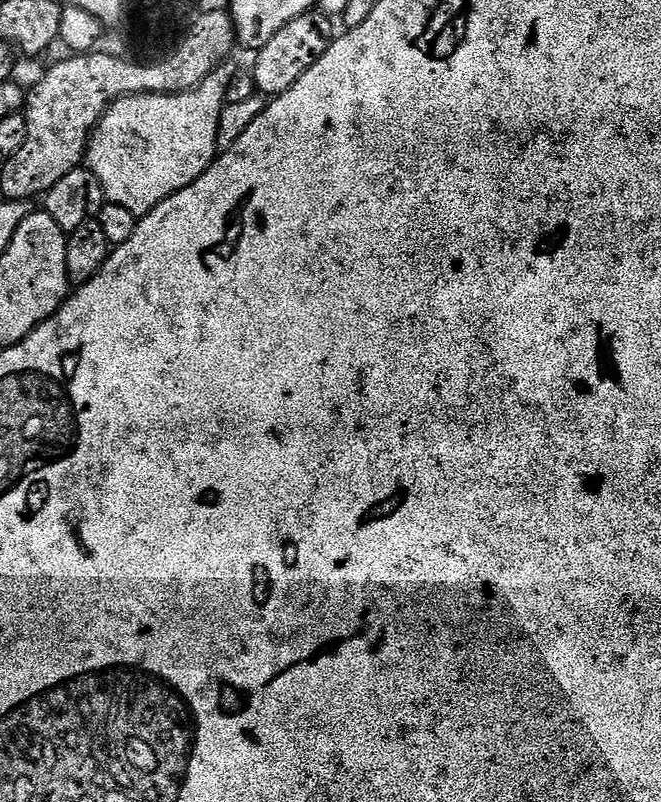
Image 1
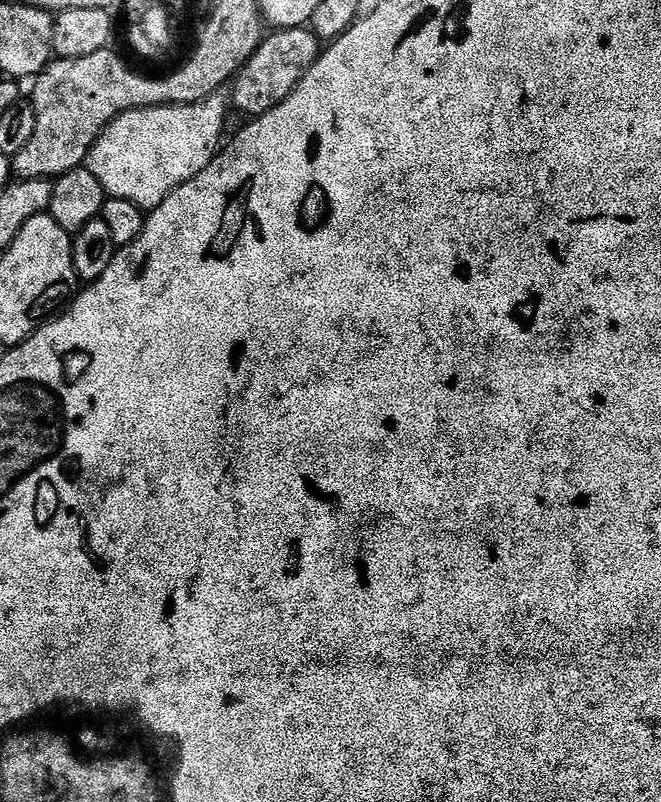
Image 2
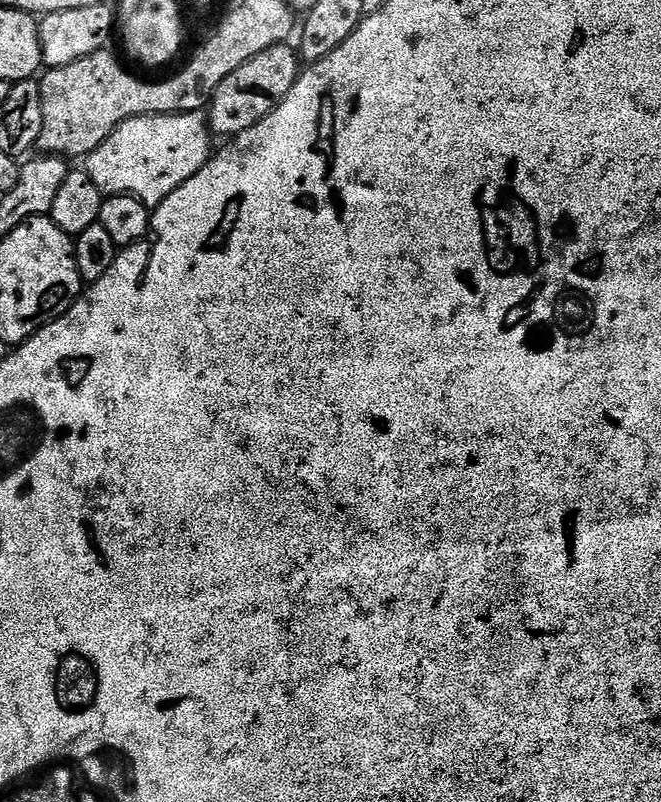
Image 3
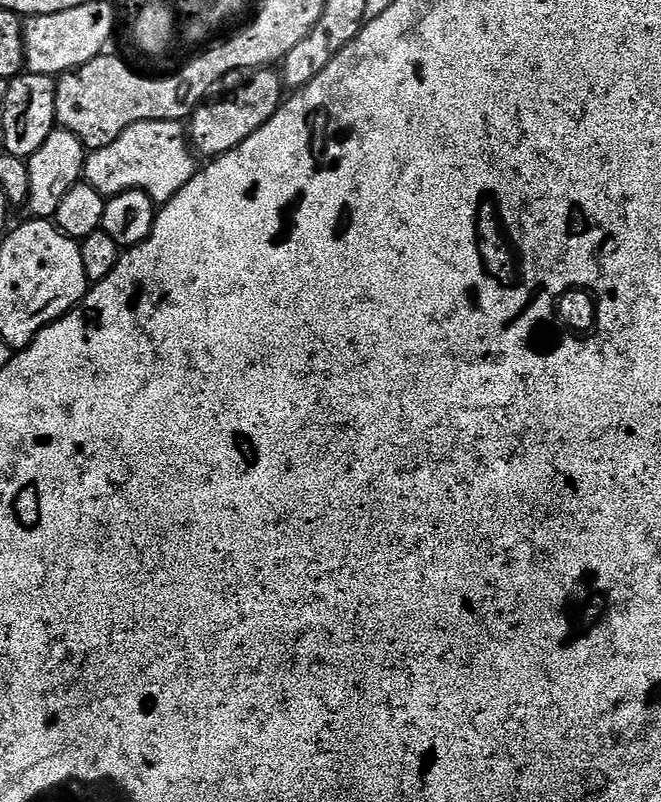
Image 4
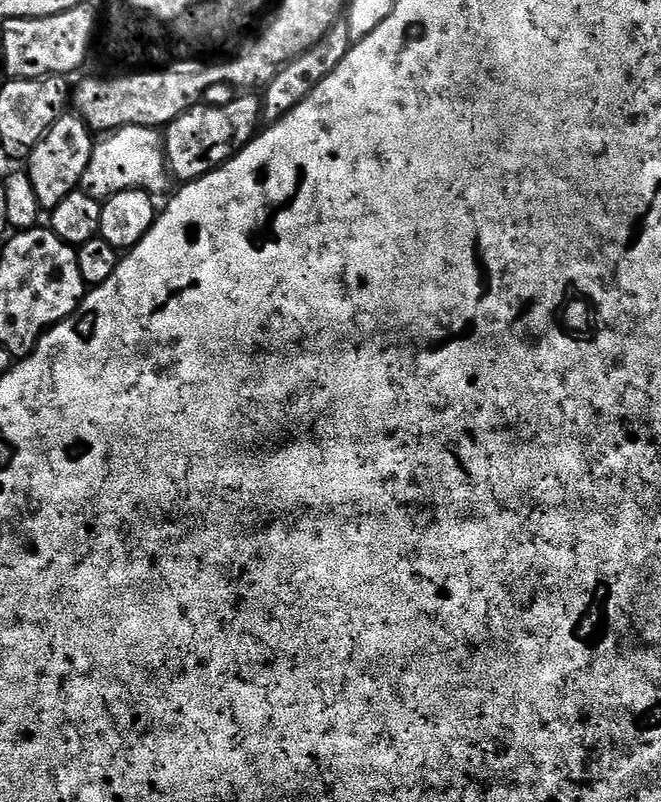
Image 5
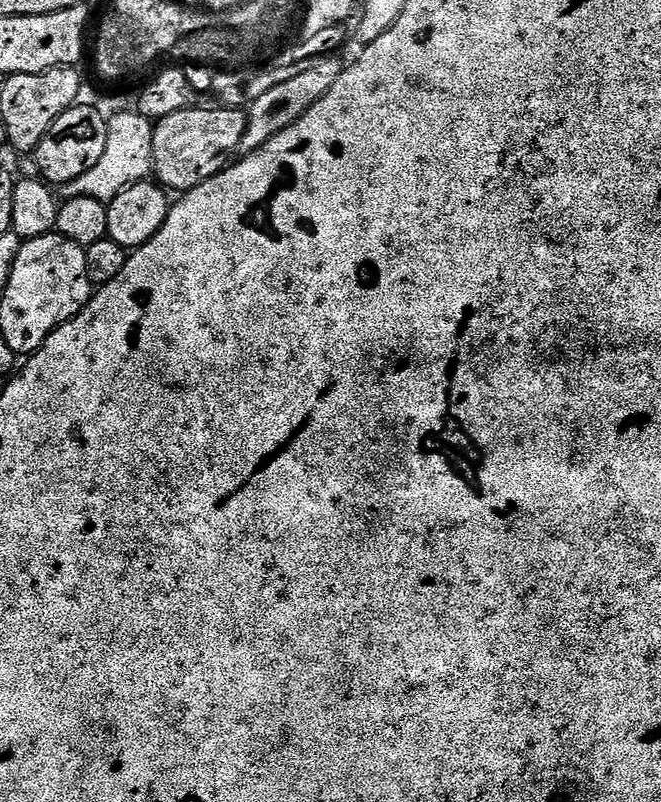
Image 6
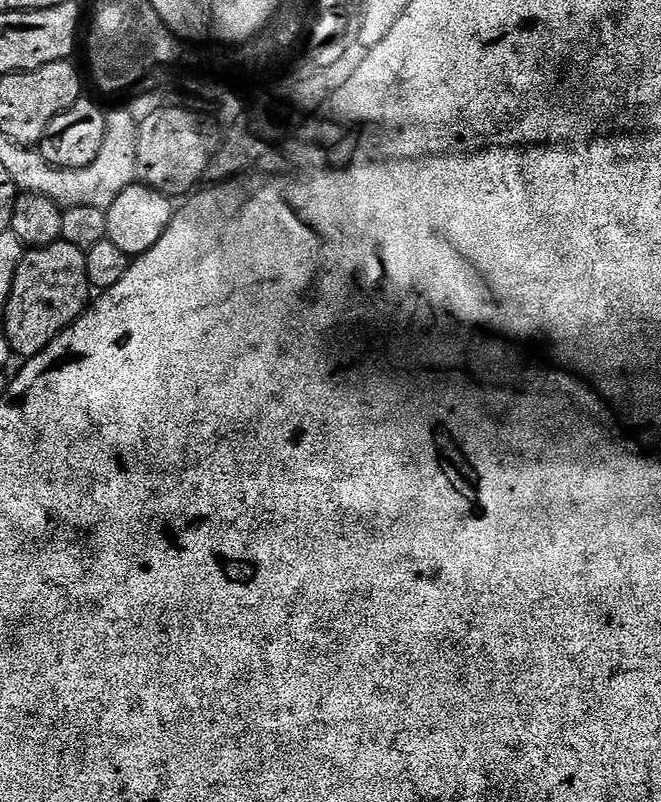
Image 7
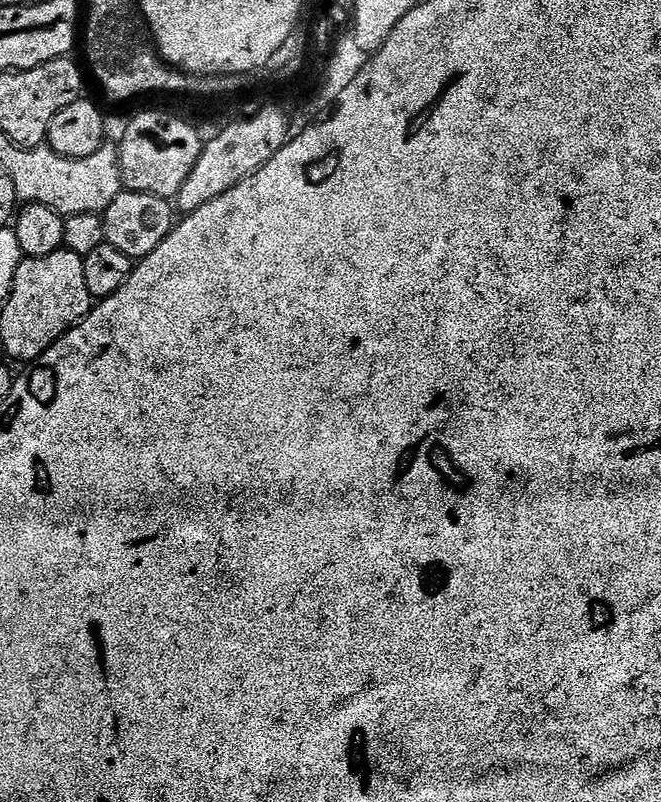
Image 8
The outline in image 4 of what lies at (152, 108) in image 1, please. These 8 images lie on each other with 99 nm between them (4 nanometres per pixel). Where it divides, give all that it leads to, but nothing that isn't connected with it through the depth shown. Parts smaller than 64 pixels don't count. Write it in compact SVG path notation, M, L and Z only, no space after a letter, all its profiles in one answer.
M181 121L138 122L122 130L122 134L118 134L110 146L93 148L85 155L83 179L105 198L138 190L150 197L153 204L162 206L174 198L174 194L178 194L178 190L182 190L190 178L196 176L198 163L195 159L197 157L190 147L185 125Z

